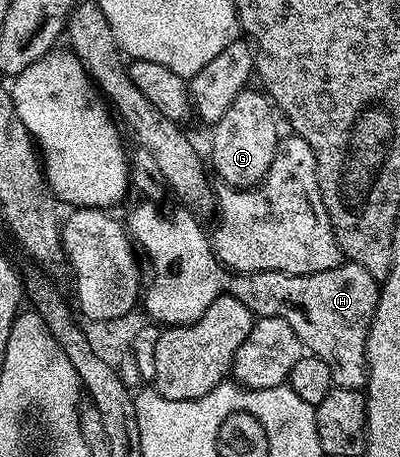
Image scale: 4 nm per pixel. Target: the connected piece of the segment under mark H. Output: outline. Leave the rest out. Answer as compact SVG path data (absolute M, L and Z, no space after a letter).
M140 201L140 204L137 205L136 208L133 209L132 212L129 213L128 219L126 218L126 230L135 246L139 248L139 250L142 252L144 250L143 258L146 260L148 258L148 263L150 266L152 266L152 280L147 280L146 286L143 288L142 291L142 307L144 303L143 310L146 312L147 318L149 320L155 321L157 324L160 325L167 325L169 327L181 327L182 325L186 325L187 323L193 323L194 321L198 321L198 317L202 317L202 313L206 313L206 309L210 309L210 305L213 303L215 299L218 297L222 297L223 295L229 295L230 297L234 297L238 301L242 301L242 305L246 305L246 309L250 309L252 311L253 316L265 319L266 317L278 317L282 321L286 321L290 325L290 329L294 329L294 333L298 333L298 337L301 341L303 341L305 348L311 354L318 356L322 361L326 361L326 365L330 365L330 377L332 378L332 385L333 387L345 387L346 389L354 389L355 391L367 388L368 385L368 330L372 327L372 318L374 317L374 313L376 312L376 306L378 305L378 301L380 300L380 287L378 286L378 281L374 277L370 277L370 273L366 273L366 269L362 269L357 265L356 263L350 263L347 261L341 262L339 267L335 267L334 269L326 269L325 271L319 271L318 273L310 273L309 275L291 275L290 273L282 273L281 271L255 271L254 273L250 273L249 275L242 275L239 273L233 273L225 264L217 257L215 251L212 249L212 240L209 238L209 236L206 234L204 235L204 231L202 228L200 228L201 220L197 218L197 216L193 215L191 211L188 210L187 207L180 205L177 206L177 211L172 211L169 213L169 215L163 215L162 212L159 211L160 207L157 206L155 202L149 202L149 201Z

